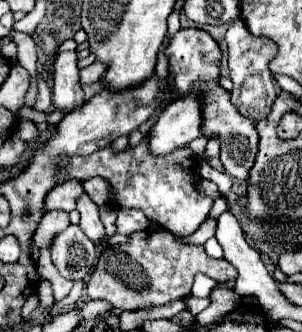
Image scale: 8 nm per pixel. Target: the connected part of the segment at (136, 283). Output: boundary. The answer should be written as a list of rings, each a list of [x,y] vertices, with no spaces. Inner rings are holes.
[[[139,230],[129,236],[129,242],[107,246],[91,280],[87,284],[87,292],[91,300],[107,300],[113,310],[151,310],[155,306],[167,304],[177,298],[187,298],[191,294],[193,276],[197,272],[207,274],[219,284],[237,278],[237,268],[233,268],[223,258],[215,260],[207,256],[203,246],[191,246],[177,242],[169,232],[151,232]]]

